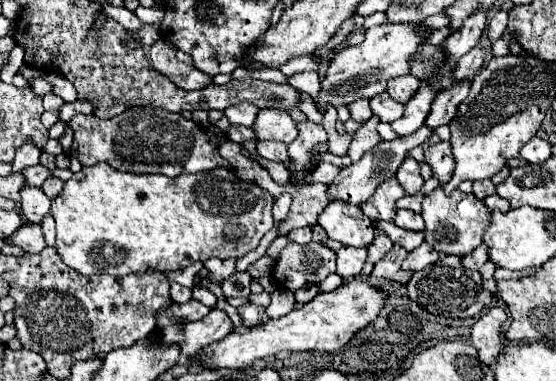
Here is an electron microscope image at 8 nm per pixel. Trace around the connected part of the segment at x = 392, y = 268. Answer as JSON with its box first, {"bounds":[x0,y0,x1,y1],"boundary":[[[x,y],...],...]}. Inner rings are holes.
{"bounds":[373,246,411,282],"boundary":[[[393,246],[393,250],[383,258],[383,260],[379,260],[377,264],[375,264],[375,268],[373,268],[373,276],[377,276],[377,278],[389,278],[389,280],[395,280],[395,282],[409,282],[409,278],[411,278],[411,270],[403,270],[401,268],[401,262],[405,260],[405,256],[407,256],[407,250],[405,248],[401,248],[401,246]]]}

